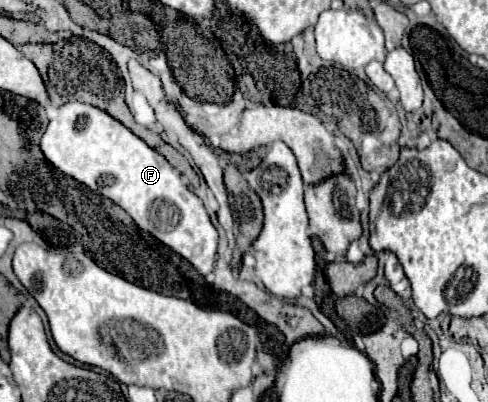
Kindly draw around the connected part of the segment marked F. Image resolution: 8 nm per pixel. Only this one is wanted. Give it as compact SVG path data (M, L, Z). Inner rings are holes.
M66 102L58 108L58 114L50 120L40 148L44 156L64 174L72 176L74 180L86 184L90 190L100 192L102 196L110 198L114 204L124 208L132 220L156 240L172 248L176 254L186 258L202 276L214 270L216 248L218 248L218 232L210 222L210 216L202 204L202 200L184 184L180 172L156 150L152 150L142 138L138 138L132 130L112 118L108 112L88 106L86 102Z

